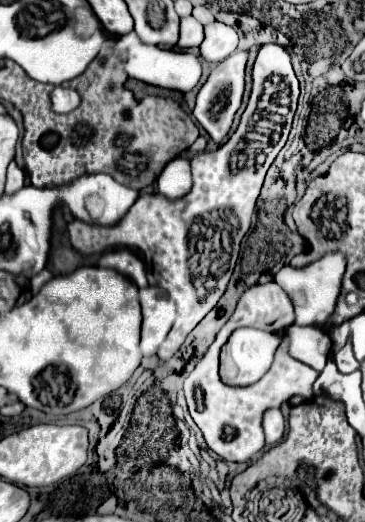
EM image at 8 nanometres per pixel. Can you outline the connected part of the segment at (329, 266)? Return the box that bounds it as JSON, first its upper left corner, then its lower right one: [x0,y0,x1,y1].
[274,253,346,327]

